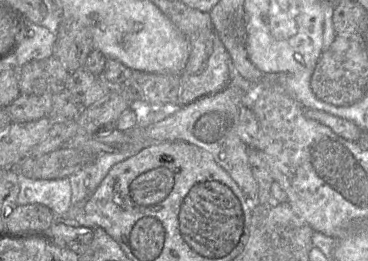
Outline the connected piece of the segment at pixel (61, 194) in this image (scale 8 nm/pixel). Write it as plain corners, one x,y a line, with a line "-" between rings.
20,176
17,205
42,204
56,216
66,216
71,207
71,184
68,177
61,179
33,179

